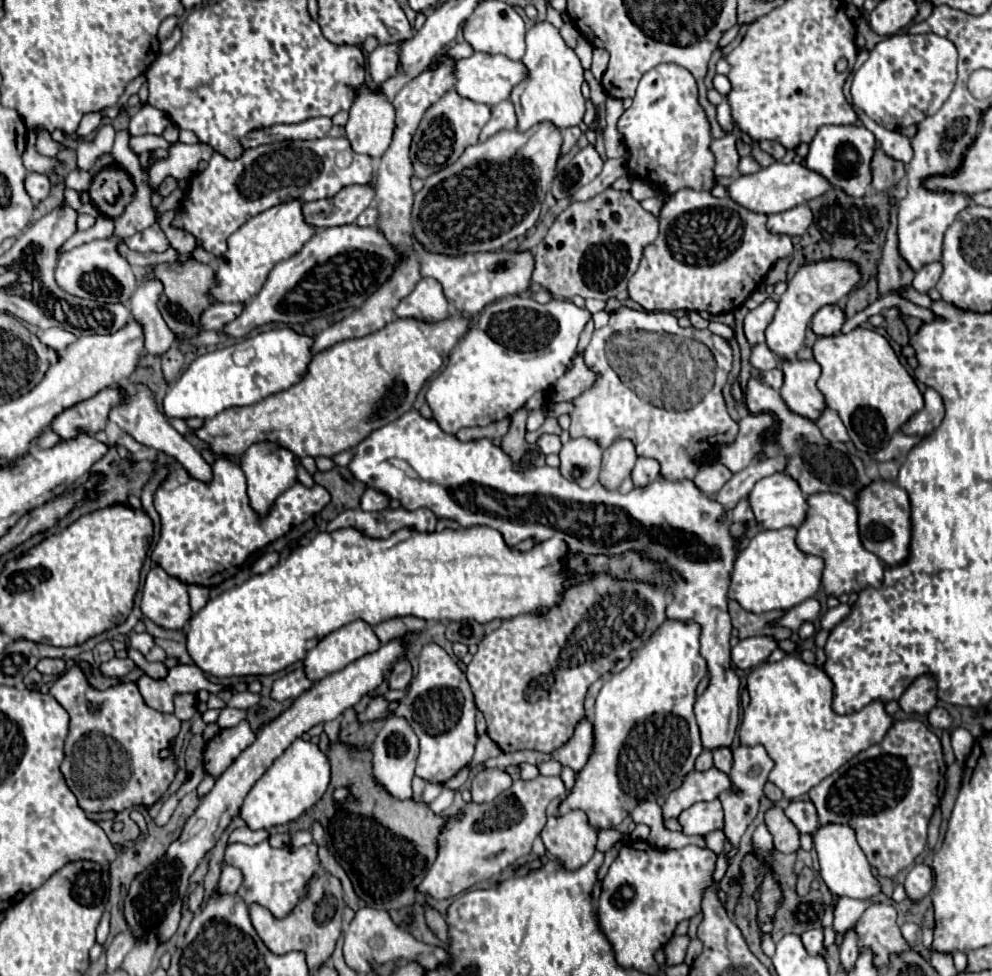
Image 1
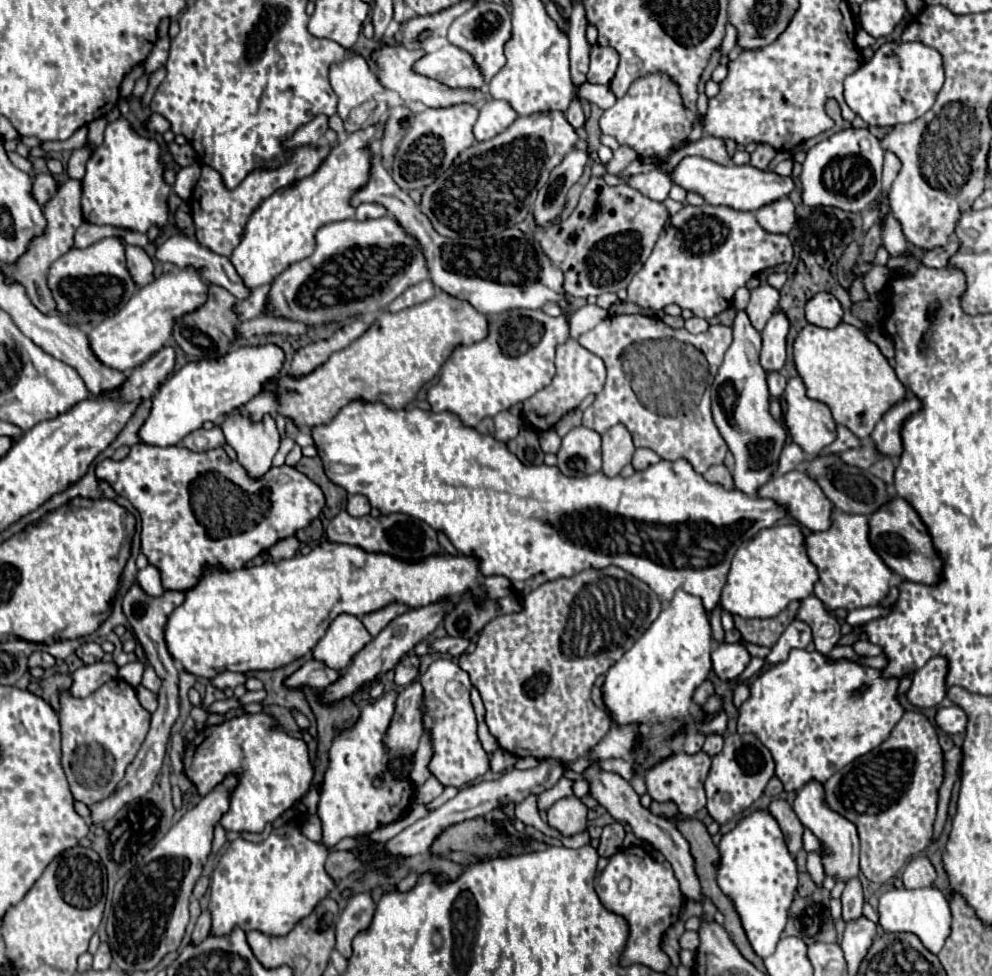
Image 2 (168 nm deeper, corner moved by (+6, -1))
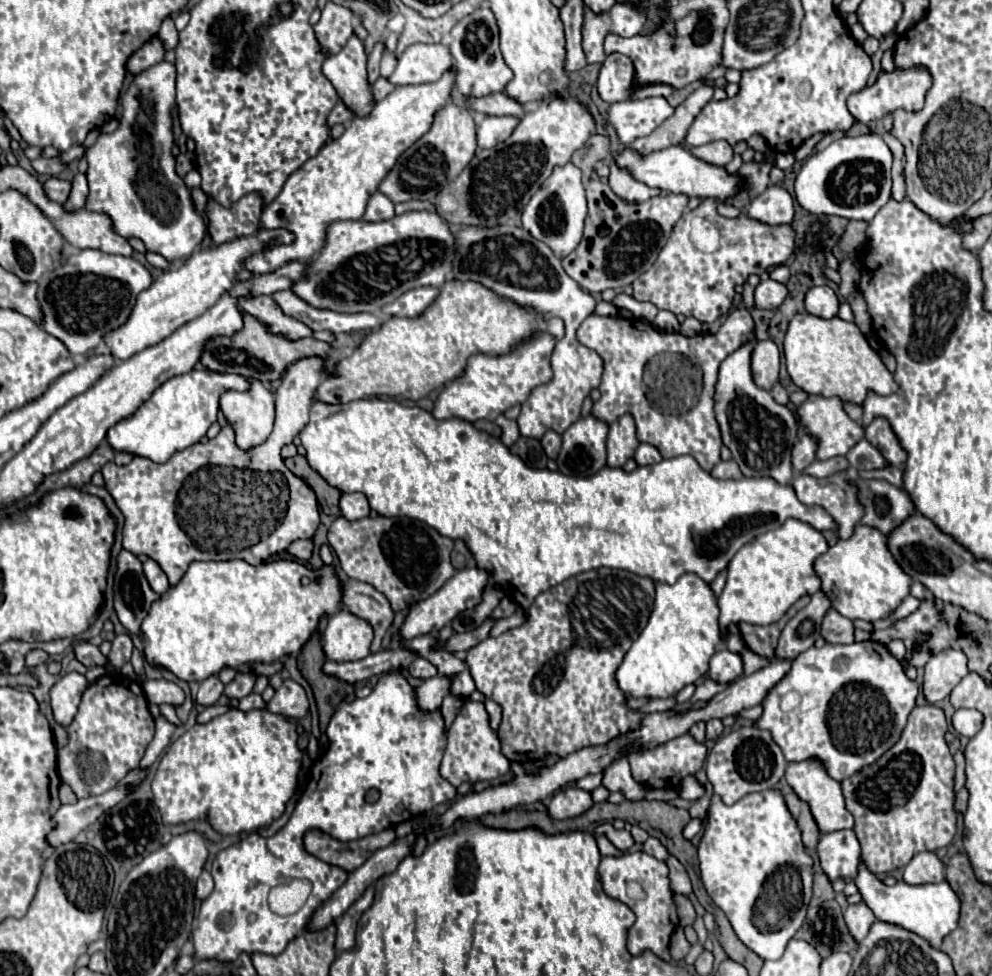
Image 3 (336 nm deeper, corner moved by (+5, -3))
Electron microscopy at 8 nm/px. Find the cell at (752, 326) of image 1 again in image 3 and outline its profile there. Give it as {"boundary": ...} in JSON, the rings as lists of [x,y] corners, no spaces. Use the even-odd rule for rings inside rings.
{"boundary":[[[764,278],[756,286],[756,308],[760,310],[776,310],[786,298],[786,286],[780,282],[774,282],[770,278]]]}

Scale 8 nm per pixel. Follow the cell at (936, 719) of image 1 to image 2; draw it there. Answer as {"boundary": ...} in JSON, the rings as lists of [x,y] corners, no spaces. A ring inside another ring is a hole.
{"boundary":[[[959,706],[941,708],[935,716],[935,722],[949,734],[963,734],[967,730],[967,714]]]}

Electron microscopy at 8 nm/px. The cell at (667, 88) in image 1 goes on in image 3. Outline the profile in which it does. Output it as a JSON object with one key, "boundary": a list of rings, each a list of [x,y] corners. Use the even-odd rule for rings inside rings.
{"boundary":[[[662,96],[622,100],[610,104],[608,122],[614,126],[620,142],[632,142],[636,136],[648,136],[648,130],[656,130],[672,114],[674,108]]]}

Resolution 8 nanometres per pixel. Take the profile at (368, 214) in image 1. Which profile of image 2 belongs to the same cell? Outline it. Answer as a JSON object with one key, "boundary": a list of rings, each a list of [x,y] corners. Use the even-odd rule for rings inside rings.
{"boundary":[[[367,202],[367,204],[357,206],[357,216],[355,218],[357,220],[369,220],[369,218],[381,218],[385,214],[387,214],[387,210],[383,206],[377,206],[377,204]]]}

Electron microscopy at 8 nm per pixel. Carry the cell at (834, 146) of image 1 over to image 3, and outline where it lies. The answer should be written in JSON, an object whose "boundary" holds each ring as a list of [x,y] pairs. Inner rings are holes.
{"boundary":[[[864,134],[864,136],[844,136],[840,140],[834,140],[826,150],[812,154],[804,160],[800,174],[796,176],[794,192],[798,204],[812,212],[812,214],[834,214],[848,220],[864,220],[870,222],[876,212],[890,200],[890,168],[892,168],[892,152],[886,146],[886,142],[878,134]]]}

